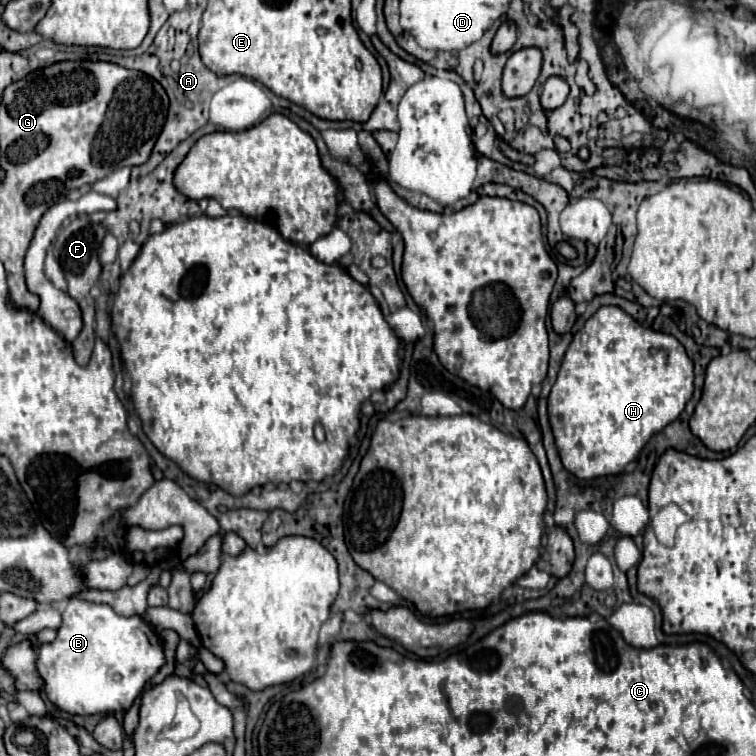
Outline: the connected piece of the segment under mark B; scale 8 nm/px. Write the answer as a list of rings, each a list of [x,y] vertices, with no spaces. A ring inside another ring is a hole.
[[[71,598],[63,610],[63,624],[57,630],[57,638],[51,644],[41,644],[39,648],[37,672],[43,678],[43,694],[47,702],[51,702],[57,710],[77,716],[93,716],[129,710],[137,696],[145,690],[145,684],[161,670],[163,664],[163,642],[153,626],[143,618],[125,618],[107,604]]]

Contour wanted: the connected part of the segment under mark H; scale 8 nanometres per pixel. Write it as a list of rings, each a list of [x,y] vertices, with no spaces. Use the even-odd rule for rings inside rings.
[[[601,306],[585,322],[585,326],[579,332],[575,332],[575,336],[573,336],[573,340],[571,340],[567,352],[565,352],[565,358],[561,362],[561,370],[559,370],[559,376],[555,380],[555,386],[551,388],[551,394],[549,394],[549,422],[551,422],[551,428],[553,428],[555,444],[557,444],[563,466],[569,472],[573,472],[577,478],[597,478],[597,476],[621,474],[625,470],[625,466],[639,456],[639,452],[643,450],[643,446],[649,442],[651,436],[655,436],[667,424],[671,424],[673,420],[679,418],[679,414],[683,412],[683,408],[691,400],[691,396],[693,396],[693,362],[685,354],[685,348],[671,334],[655,332],[651,328],[641,326],[627,312],[623,312],[619,306]]]

